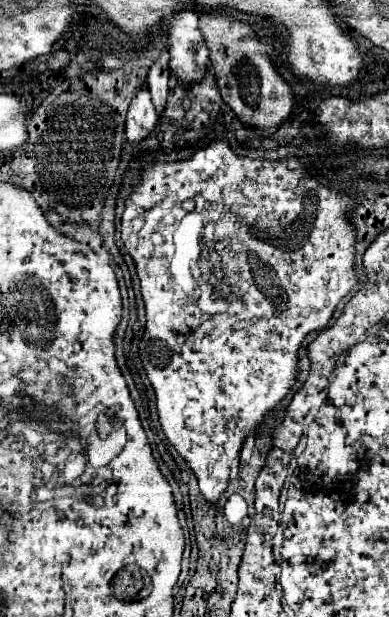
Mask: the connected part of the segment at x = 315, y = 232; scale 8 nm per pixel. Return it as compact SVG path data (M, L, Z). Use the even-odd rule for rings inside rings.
M214 141L204 149L198 149L192 159L188 161L176 161L176 163L154 163L154 167L148 167L142 173L142 183L134 187L130 199L126 201L126 209L122 215L122 239L126 245L126 251L132 255L136 269L138 269L138 277L140 277L140 287L142 287L142 297L146 303L146 333L144 339L140 341L140 355L142 355L142 363L144 369L148 373L148 379L156 391L156 399L158 399L158 415L160 415L160 423L164 429L166 439L176 447L176 451L186 459L186 463L190 465L190 469L194 471L196 479L198 479L198 487L202 491L202 495L210 501L216 503L218 497L224 493L228 481L230 481L230 471L234 461L240 455L242 443L248 437L248 431L256 431L264 419L276 409L276 405L280 403L280 399L284 399L284 395L288 393L290 385L296 379L296 353L298 347L302 343L302 339L312 333L312 331L320 331L328 325L336 305L340 303L340 299L356 285L356 273L354 273L354 227L348 221L348 209L354 207L356 197L338 193L336 189L326 189L322 187L316 179L308 177L304 173L304 167L300 161L296 161L294 157L284 159L284 161L266 161L266 159L248 159L248 157L238 157L228 141ZM226 191L238 191L244 195L244 199L248 201L244 203L228 203L224 201L224 193ZM186 199L194 199L196 201L196 211L200 213L202 209L206 209L206 205L214 205L214 219L216 223L204 223L204 233L202 233L202 245L204 249L208 249L208 253L212 253L212 267L228 267L230 271L236 273L236 281L228 287L226 291L220 295L222 301L228 303L228 309L224 313L214 313L214 315L206 315L202 313L196 305L192 305L192 299L186 297L184 293L180 293L180 287L176 287L176 281L170 273L170 255L172 255L172 247L166 245L166 235L164 229L172 227L176 221L180 221L186 211L182 209L182 203Z

